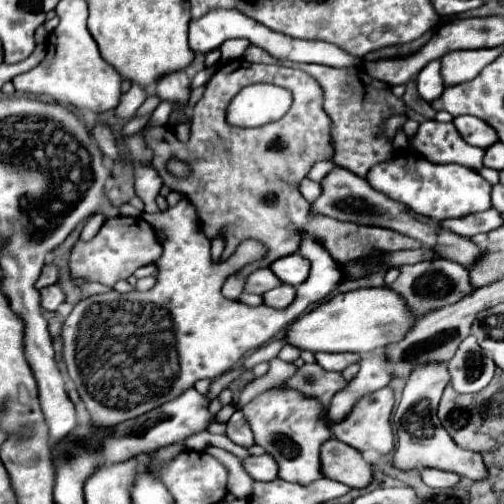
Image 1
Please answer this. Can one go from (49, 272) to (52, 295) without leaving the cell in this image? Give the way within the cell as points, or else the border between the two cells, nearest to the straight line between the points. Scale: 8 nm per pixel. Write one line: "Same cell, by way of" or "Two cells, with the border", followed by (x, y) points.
Two cells, with the border (38, 289), (43, 289), (45, 286), (50, 286), (57, 283)

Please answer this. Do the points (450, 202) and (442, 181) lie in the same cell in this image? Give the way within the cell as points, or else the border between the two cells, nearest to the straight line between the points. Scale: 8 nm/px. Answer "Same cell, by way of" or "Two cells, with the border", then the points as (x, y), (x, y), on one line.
Same cell, by way of (457, 194)

